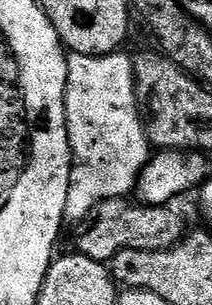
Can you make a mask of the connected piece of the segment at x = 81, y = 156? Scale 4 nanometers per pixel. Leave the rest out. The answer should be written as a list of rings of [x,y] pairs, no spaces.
[[[118,51],[107,56],[69,53],[67,59],[65,126],[72,149],[72,171],[64,217],[68,224],[79,225],[99,203],[128,196],[136,188],[141,172],[151,158],[151,146],[137,105],[133,57],[125,51]]]

